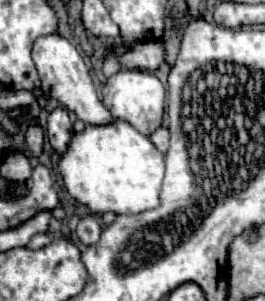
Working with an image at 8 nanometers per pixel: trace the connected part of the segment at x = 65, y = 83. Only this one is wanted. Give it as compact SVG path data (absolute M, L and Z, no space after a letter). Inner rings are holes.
M59 33L37 37L33 43L33 63L35 63L41 83L43 83L41 89L45 93L49 93L49 97L55 99L61 107L73 111L87 125L103 125L103 123L113 121L111 113L105 109L105 105L99 101L99 97L95 93L95 85L89 77L89 69L87 69L83 57L77 53L77 49L71 41L67 41Z

